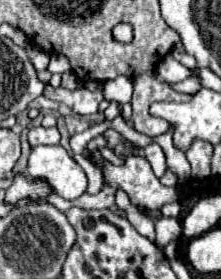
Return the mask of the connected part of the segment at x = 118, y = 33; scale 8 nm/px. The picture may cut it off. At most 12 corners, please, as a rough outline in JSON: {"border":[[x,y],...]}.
{"border":[[117,24],[113,38],[117,42],[131,42],[131,24]]}

